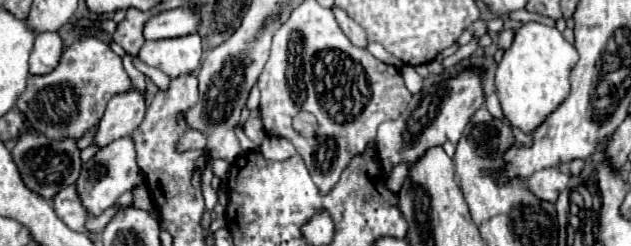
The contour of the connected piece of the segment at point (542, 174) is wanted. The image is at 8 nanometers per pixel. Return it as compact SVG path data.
M543 168L529 178L531 192L535 192L535 196L547 202L555 202L559 192L567 186L567 182L569 174L563 174L559 168Z

